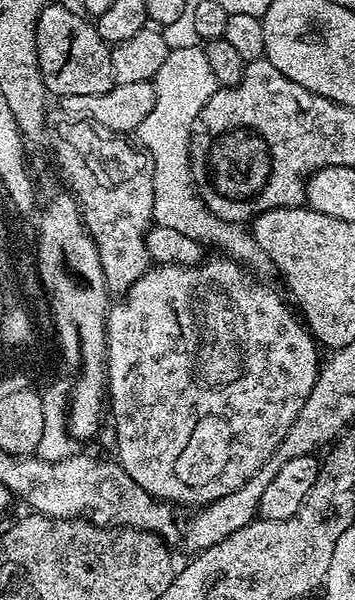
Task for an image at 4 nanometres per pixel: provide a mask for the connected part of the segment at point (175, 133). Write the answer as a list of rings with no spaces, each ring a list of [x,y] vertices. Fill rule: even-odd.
[[[199,46],[183,47],[169,51],[166,61],[162,61],[162,69],[158,69],[154,80],[156,101],[154,109],[150,109],[146,121],[138,125],[134,132],[139,146],[147,151],[152,159],[154,169],[154,209],[152,217],[157,227],[178,229],[178,233],[186,233],[186,237],[194,237],[201,245],[213,243],[221,247],[223,254],[229,259],[259,273],[261,269],[276,269],[276,263],[258,245],[258,241],[247,235],[235,224],[222,221],[200,200],[198,188],[194,182],[193,172],[188,172],[188,141],[192,133],[192,122],[206,105],[213,93],[218,89],[216,78],[206,62],[203,50]]]

